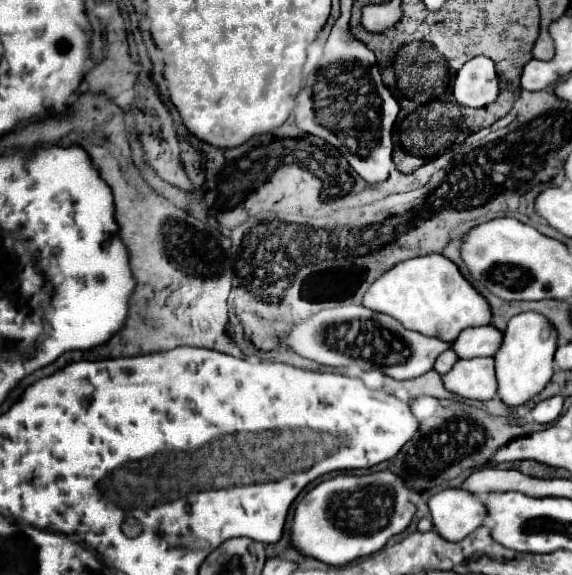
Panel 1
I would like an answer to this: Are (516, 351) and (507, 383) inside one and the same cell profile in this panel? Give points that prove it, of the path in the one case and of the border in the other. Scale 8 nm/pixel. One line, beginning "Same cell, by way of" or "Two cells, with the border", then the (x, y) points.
Same cell, by way of (510, 367)

